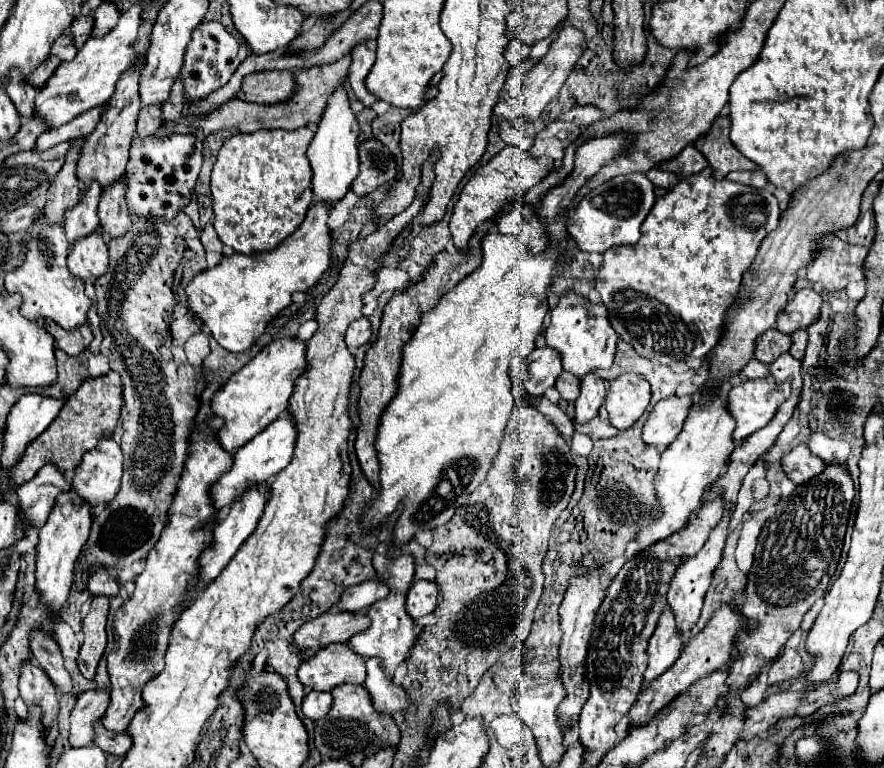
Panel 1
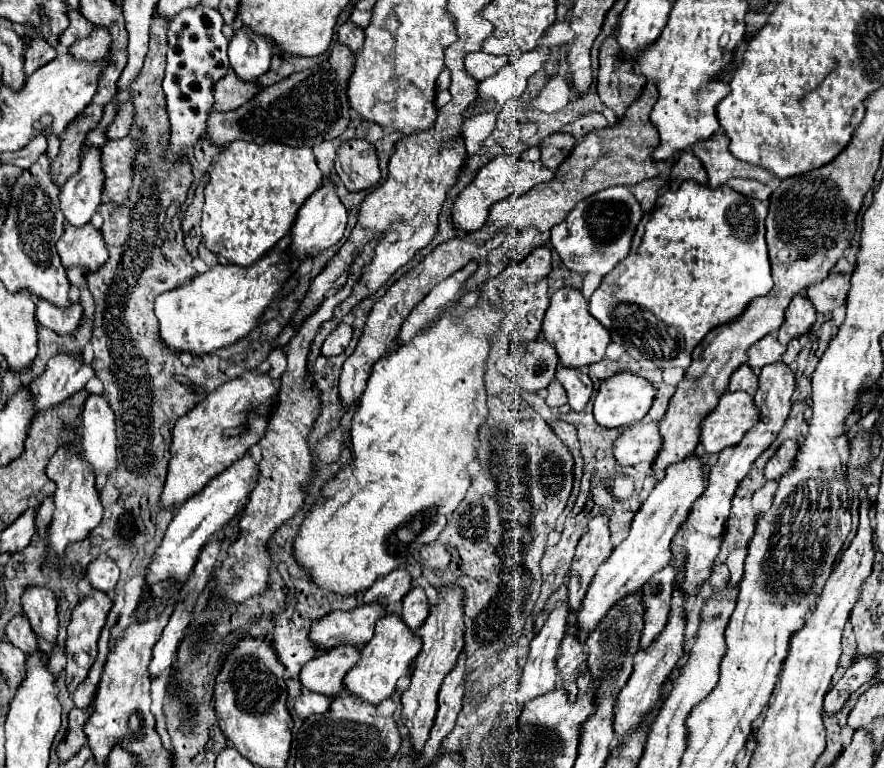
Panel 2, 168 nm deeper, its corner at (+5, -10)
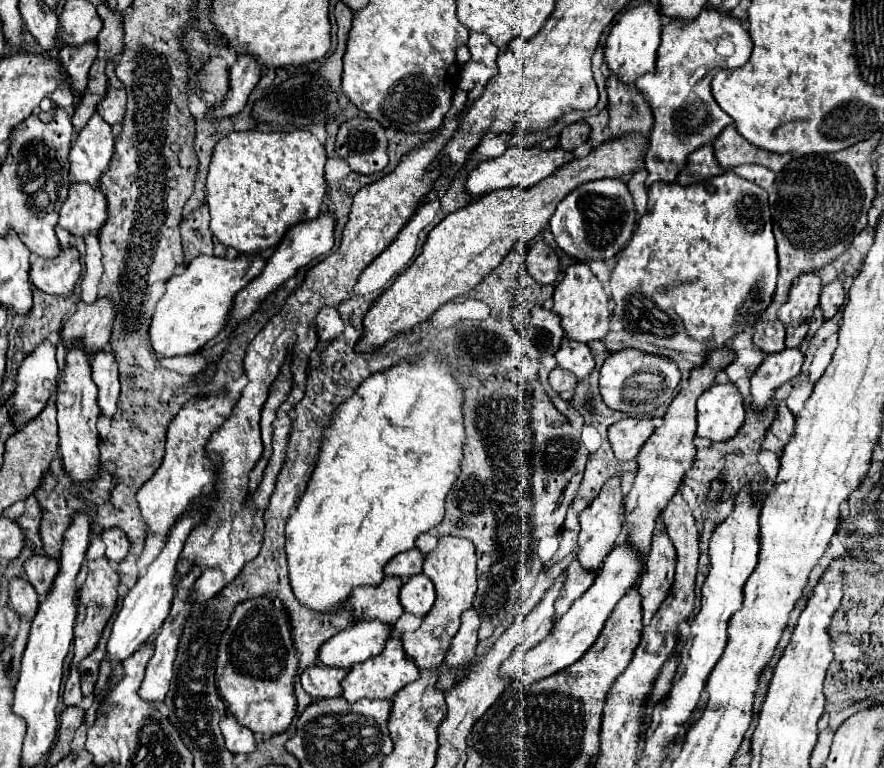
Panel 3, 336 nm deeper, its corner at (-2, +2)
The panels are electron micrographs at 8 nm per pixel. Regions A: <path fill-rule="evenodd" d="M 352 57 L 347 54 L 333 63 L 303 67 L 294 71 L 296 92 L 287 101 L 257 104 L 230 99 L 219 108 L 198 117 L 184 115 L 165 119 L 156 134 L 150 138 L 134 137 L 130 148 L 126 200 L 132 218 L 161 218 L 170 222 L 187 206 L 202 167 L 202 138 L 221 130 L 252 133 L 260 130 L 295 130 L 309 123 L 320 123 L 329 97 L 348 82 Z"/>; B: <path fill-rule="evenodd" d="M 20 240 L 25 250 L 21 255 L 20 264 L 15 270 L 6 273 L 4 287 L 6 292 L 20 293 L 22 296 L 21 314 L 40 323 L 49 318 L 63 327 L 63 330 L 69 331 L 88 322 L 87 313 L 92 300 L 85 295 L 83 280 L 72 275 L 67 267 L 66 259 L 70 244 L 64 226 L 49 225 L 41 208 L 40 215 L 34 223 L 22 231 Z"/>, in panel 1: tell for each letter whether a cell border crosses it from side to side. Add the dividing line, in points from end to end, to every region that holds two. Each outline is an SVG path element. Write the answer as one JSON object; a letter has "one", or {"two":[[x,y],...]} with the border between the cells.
{"A":{"two":[[151,137],[166,137],[174,133],[196,133],[201,138]]},"B":"one"}

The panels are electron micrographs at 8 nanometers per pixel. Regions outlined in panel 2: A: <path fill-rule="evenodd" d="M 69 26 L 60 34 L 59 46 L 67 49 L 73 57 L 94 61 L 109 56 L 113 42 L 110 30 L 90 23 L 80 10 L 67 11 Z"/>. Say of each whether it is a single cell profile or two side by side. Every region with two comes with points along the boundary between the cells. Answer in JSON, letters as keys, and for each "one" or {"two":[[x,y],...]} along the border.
{"A":{"two":[[93,24],[87,36],[76,40],[66,48]]}}

